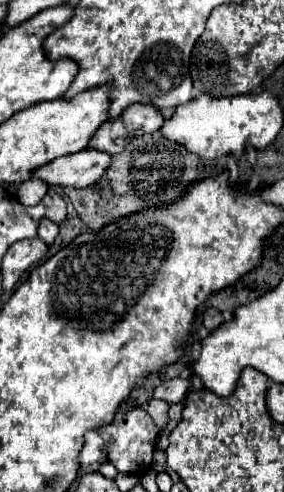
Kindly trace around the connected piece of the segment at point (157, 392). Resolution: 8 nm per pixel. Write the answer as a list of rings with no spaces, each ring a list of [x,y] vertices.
[[[176,377],[176,379],[164,381],[162,385],[154,387],[152,397],[154,397],[154,399],[162,399],[162,401],[166,401],[166,403],[178,403],[178,401],[182,401],[182,397],[186,395],[186,389],[188,389],[188,379]]]

